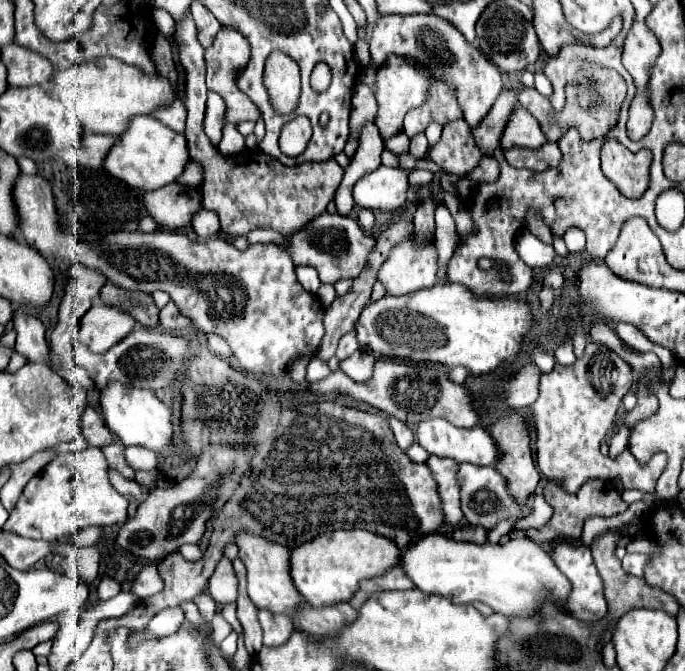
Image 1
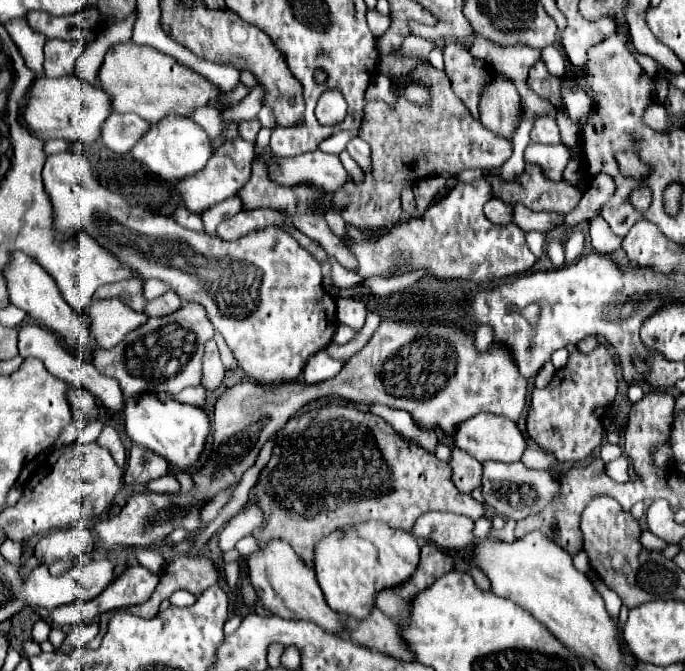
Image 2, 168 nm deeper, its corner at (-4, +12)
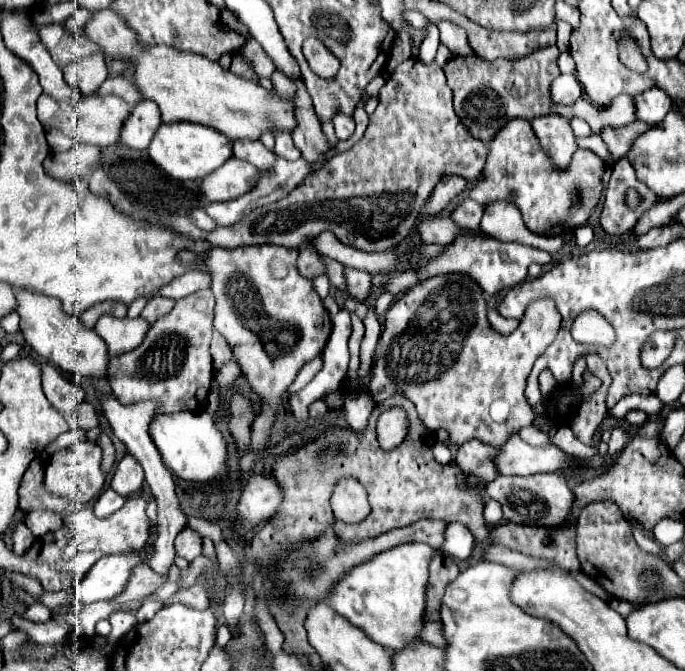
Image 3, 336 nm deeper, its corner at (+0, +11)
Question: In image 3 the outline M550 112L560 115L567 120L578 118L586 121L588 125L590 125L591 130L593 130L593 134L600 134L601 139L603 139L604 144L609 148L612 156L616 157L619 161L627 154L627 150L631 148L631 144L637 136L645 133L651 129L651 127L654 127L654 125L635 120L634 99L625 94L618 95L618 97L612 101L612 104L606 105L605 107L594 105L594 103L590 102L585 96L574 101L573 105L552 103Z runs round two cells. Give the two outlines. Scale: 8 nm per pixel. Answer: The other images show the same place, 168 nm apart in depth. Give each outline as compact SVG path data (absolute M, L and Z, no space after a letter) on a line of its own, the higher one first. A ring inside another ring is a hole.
M618 95L612 104L602 107L582 97L574 101L573 105L552 103L550 112L570 120L578 118L590 125L593 134L600 134L606 126L626 127L635 121L634 99L631 96Z
M635 120L626 127L603 127L600 131L600 136L612 156L620 161L627 154L627 150L631 148L633 140L651 129L651 127L654 127L654 125Z

